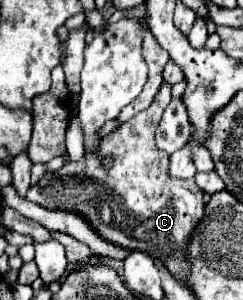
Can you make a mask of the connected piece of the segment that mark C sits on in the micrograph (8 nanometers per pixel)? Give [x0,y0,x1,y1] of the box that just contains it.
[33,82,203,284]

